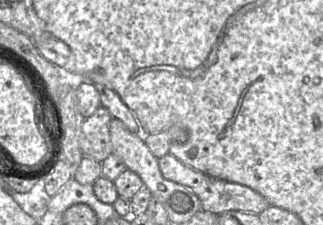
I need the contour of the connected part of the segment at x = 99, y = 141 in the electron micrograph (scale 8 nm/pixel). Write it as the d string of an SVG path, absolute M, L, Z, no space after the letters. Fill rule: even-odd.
M104 106L100 107L82 124L80 149L83 156L102 162L112 153L110 136L111 115Z

